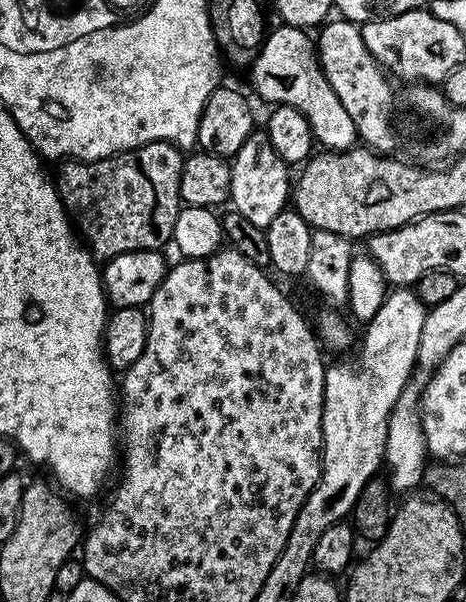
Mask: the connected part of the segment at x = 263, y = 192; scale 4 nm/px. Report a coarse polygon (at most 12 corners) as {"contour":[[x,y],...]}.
{"contour":[[266,132],[231,161],[229,201],[266,230],[291,176]]}

